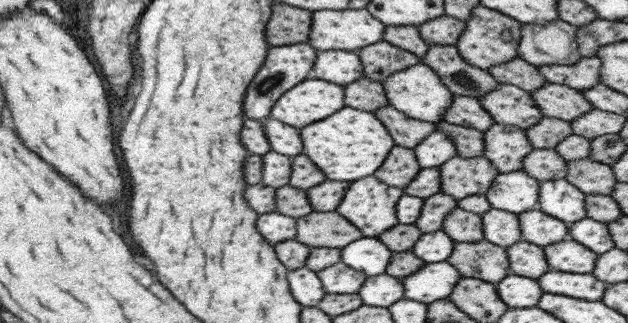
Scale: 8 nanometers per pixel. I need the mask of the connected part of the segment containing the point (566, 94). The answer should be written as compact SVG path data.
M544 83L539 89L530 91L530 98L542 117L572 121L582 113L592 109L582 92L554 83Z

